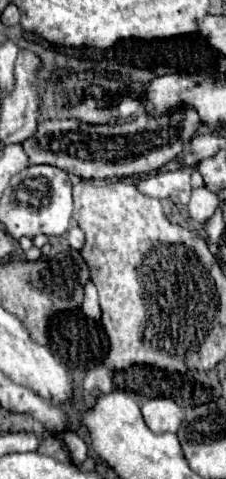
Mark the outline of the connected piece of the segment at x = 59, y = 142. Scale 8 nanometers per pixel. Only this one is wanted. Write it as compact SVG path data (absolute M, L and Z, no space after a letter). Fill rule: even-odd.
M177 107L161 115L149 111L121 125L85 125L77 119L55 119L43 121L33 137L23 141L25 153L31 165L47 163L61 167L81 179L109 179L109 177L131 177L149 175L159 171L171 161L177 161L185 145L199 135L203 121L197 109Z

